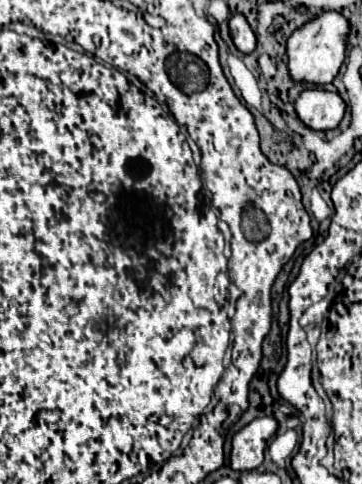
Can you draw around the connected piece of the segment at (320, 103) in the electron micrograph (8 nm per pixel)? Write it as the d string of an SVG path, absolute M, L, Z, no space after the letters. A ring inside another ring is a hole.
M305 89L295 101L295 109L299 119L313 131L335 129L345 115L345 101L325 89Z

